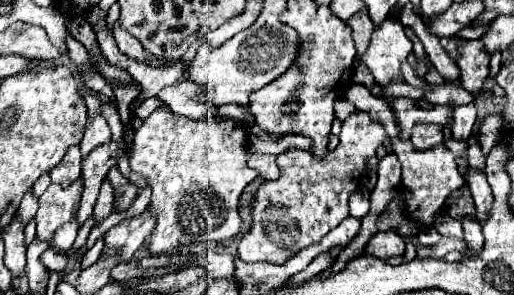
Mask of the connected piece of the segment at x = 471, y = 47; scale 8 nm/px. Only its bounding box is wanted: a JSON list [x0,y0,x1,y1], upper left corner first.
[457,38,489,100]

